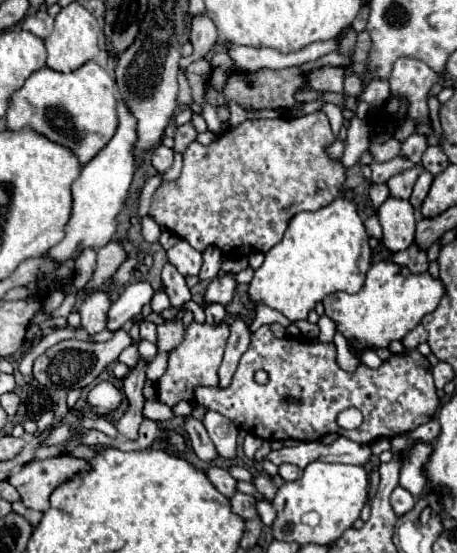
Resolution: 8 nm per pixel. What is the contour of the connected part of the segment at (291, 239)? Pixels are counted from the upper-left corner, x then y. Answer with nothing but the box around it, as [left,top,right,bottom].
[250,189,372,323]

